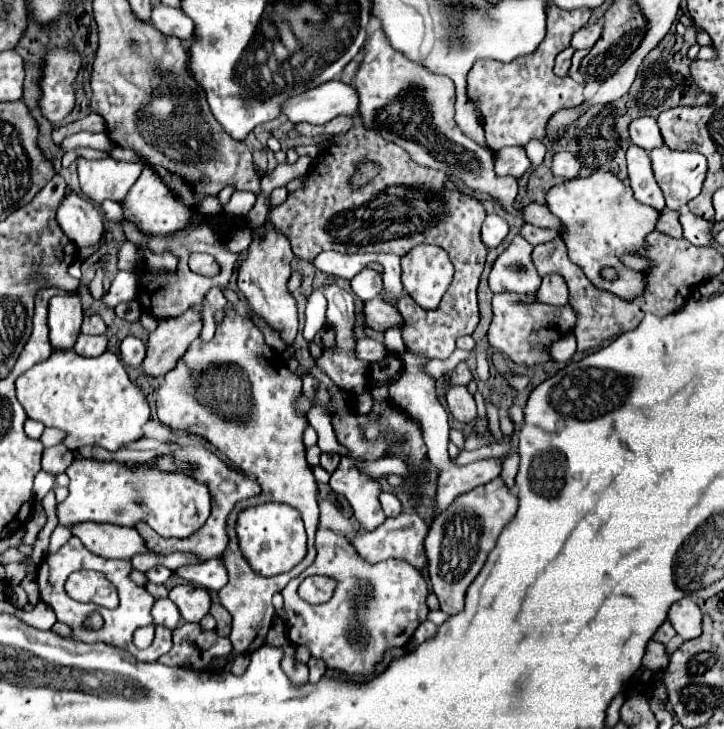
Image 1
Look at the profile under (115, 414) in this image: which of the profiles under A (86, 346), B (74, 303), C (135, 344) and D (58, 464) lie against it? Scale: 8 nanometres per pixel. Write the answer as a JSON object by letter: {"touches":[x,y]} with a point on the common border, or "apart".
{"A":{"touches":[87,356]},"B":{"touches":[62,350]},"C":{"touches":[121,360]},"D":{"touches":[67,448]}}

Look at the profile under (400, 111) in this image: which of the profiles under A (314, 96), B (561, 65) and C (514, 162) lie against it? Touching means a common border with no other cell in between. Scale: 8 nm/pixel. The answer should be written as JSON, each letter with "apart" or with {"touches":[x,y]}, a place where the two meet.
{"A":{"touches":[357,100]},"B":"apart","C":{"touches":[497,173]}}

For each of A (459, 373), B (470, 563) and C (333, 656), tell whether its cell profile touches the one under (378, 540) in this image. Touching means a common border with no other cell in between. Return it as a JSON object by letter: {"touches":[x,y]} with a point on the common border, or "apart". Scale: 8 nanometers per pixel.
{"A":"apart","B":{"touches":[424,548]},"C":{"touches":[381,560]}}

